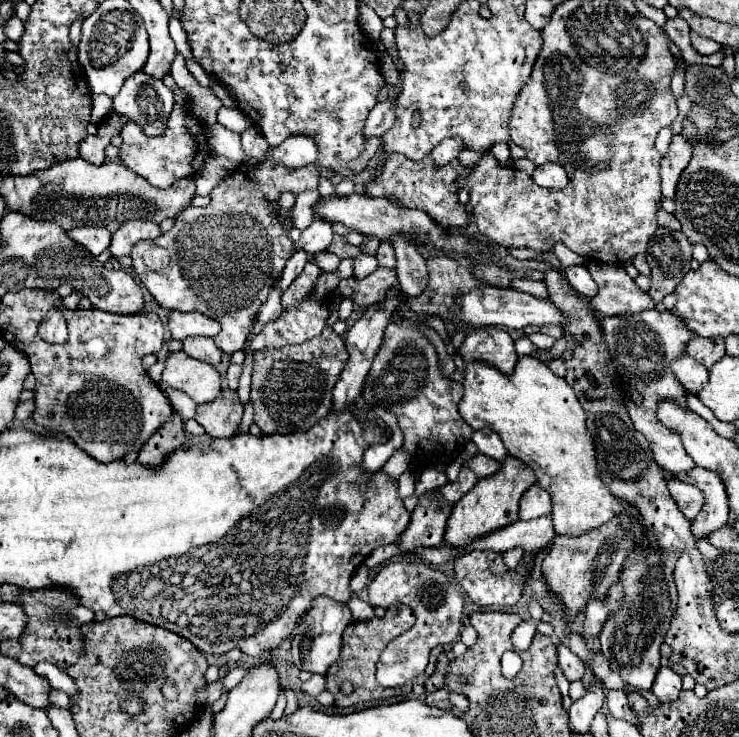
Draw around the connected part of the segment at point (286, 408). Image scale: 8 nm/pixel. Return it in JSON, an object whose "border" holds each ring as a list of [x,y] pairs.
{"border":[[[330,325],[322,329],[318,337],[312,337],[298,345],[264,347],[254,353],[252,361],[252,395],[254,423],[262,433],[298,433],[314,427],[332,409],[332,389],[338,381],[348,353],[342,335]]]}

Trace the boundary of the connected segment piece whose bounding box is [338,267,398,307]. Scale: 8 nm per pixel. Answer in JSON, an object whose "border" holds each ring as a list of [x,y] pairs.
{"border":[[[376,267],[368,277],[362,281],[352,281],[352,279],[342,279],[338,285],[338,291],[346,297],[350,297],[356,305],[368,307],[384,299],[384,293],[392,287],[398,285],[398,275],[396,269],[386,269],[386,267]]]}

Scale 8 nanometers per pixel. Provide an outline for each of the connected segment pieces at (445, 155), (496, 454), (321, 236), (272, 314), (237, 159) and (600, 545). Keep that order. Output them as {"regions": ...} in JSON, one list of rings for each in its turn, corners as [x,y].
{"regions":[[[[446,139],[440,145],[436,145],[430,153],[430,157],[434,159],[434,165],[448,165],[450,161],[454,161],[458,157],[458,153],[464,149],[464,145],[458,139]]],[[[484,427],[484,429],[474,431],[472,441],[474,441],[478,453],[482,453],[486,457],[492,457],[496,461],[504,461],[506,459],[506,447],[504,447],[502,439],[498,437],[498,433],[494,429]]],[[[316,217],[314,223],[302,231],[302,237],[300,241],[296,243],[296,247],[304,249],[306,253],[314,255],[314,253],[320,253],[320,251],[326,251],[330,247],[334,239],[334,227],[330,221],[322,219],[322,217]]],[[[272,289],[272,291],[270,291],[268,301],[262,305],[262,309],[260,309],[258,317],[256,317],[256,325],[254,325],[254,329],[250,331],[250,337],[252,337],[252,335],[262,333],[262,331],[264,331],[264,327],[266,327],[268,323],[274,323],[274,319],[278,319],[278,317],[280,317],[280,313],[282,313],[280,295],[282,295],[282,293],[280,293],[278,289]]],[[[216,123],[216,125],[208,127],[206,137],[208,137],[208,145],[210,145],[212,153],[226,157],[228,161],[232,161],[236,165],[240,165],[246,159],[242,143],[240,143],[240,133],[230,131],[228,127]]],[[[616,515],[606,525],[586,531],[580,537],[556,537],[542,563],[544,579],[552,593],[556,593],[564,605],[570,609],[568,619],[576,617],[578,611],[586,607],[590,597],[606,595],[606,589],[618,579],[618,573],[634,549],[634,535],[628,529],[620,529],[622,519]]]]}

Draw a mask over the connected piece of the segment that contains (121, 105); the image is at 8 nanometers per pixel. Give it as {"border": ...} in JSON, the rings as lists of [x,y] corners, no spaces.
{"border":[[[136,71],[114,97],[114,111],[138,121],[146,133],[158,135],[168,121],[172,103],[172,91],[160,79],[154,79],[144,71]]]}

